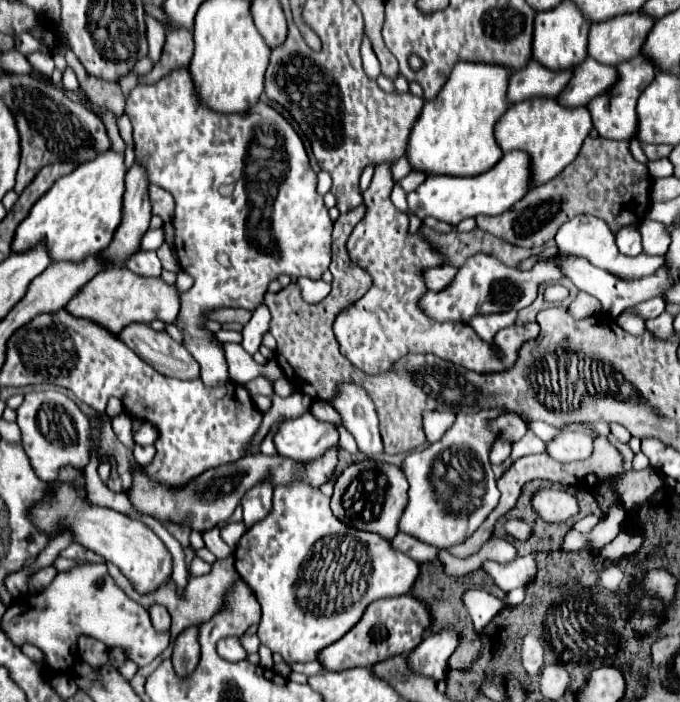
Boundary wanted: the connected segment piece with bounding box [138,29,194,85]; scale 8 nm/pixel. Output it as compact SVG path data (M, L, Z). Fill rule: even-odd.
M188 29L172 31L166 35L166 45L162 51L160 61L154 65L154 69L148 75L138 77L140 85L152 85L160 81L162 77L170 75L176 69L182 69L190 63L194 53L194 35Z

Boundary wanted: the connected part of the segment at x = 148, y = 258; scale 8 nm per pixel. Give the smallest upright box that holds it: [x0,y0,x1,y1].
[126,251,162,277]

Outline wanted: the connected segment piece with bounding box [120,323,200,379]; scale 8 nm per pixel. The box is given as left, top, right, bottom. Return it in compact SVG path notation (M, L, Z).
M130 323L122 329L120 339L156 371L168 377L196 379L200 375L198 361L184 345L174 341L164 331L154 331L146 323Z

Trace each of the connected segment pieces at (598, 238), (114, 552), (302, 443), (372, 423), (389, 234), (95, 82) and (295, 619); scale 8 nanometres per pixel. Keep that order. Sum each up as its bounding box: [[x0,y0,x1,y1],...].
[[556,215,664,279],[32,477,172,595],[274,413,338,461],[330,385,384,459],[334,163,540,375],[66,51,124,117],[234,483,418,663]]

